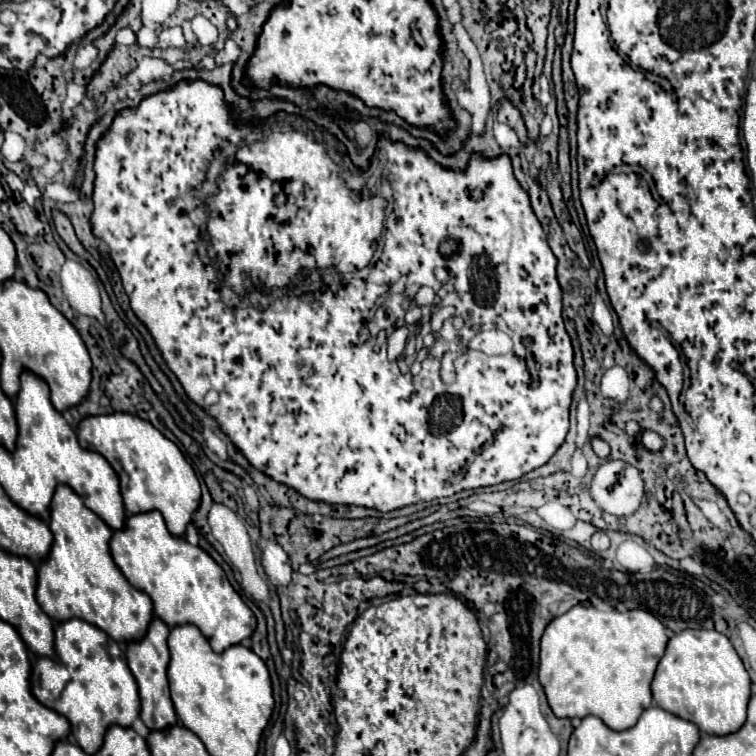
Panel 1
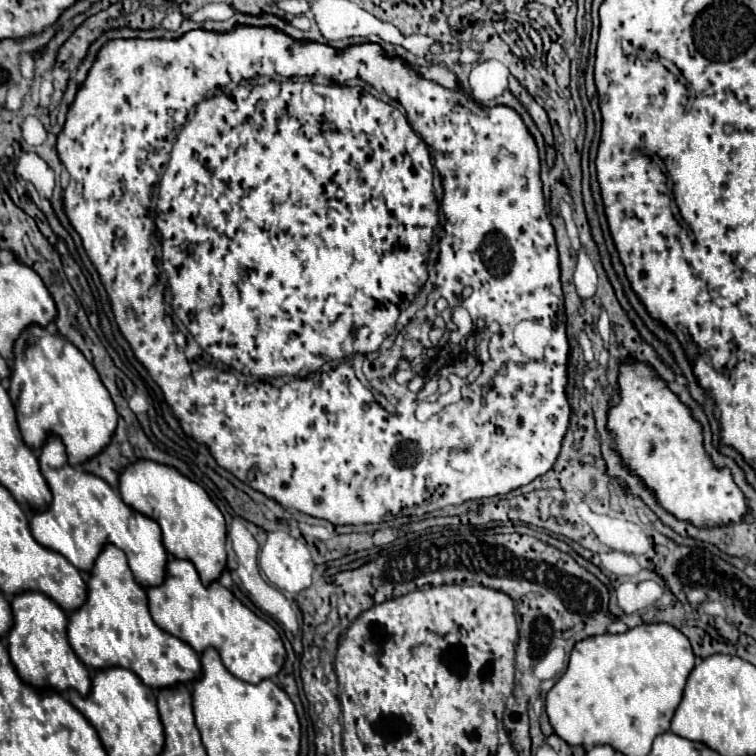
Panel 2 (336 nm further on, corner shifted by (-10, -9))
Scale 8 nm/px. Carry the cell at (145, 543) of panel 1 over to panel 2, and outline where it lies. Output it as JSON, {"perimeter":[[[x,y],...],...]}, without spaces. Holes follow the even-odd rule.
{"perimeter":[[[172,557],[166,563],[166,577],[162,585],[148,587],[146,595],[152,619],[158,627],[188,643],[196,653],[202,653],[206,647],[214,647],[220,653],[224,667],[238,679],[246,683],[260,683],[282,669],[286,651],[278,631],[264,619],[256,617],[218,581],[202,585],[188,559]]]}

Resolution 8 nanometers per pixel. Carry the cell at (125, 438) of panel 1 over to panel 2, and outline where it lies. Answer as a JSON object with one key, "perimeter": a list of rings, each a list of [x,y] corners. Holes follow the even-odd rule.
{"perimeter":[[[138,459],[120,471],[118,491],[126,505],[154,519],[162,529],[162,543],[172,557],[194,563],[202,583],[216,581],[226,567],[226,523],[208,493],[178,469]]]}

